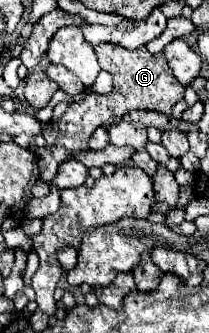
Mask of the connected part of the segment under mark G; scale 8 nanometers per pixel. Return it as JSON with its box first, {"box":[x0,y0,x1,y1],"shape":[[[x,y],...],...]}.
{"box":[36,45,185,183],"shape":[[[95,45],[95,53],[99,59],[99,65],[105,67],[115,81],[115,87],[111,91],[111,95],[93,95],[93,93],[85,93],[81,101],[75,101],[69,105],[69,109],[65,111],[65,115],[53,123],[53,129],[45,129],[43,137],[46,144],[44,147],[36,149],[37,163],[39,163],[39,171],[41,171],[41,179],[45,183],[49,183],[55,175],[57,169],[63,161],[67,161],[73,153],[79,153],[87,147],[87,141],[93,133],[93,129],[107,125],[113,117],[123,117],[129,111],[159,111],[165,115],[173,115],[173,105],[183,99],[185,87],[179,85],[179,81],[175,81],[167,61],[163,55],[153,57],[145,47],[139,49],[123,49],[119,45]]]}

